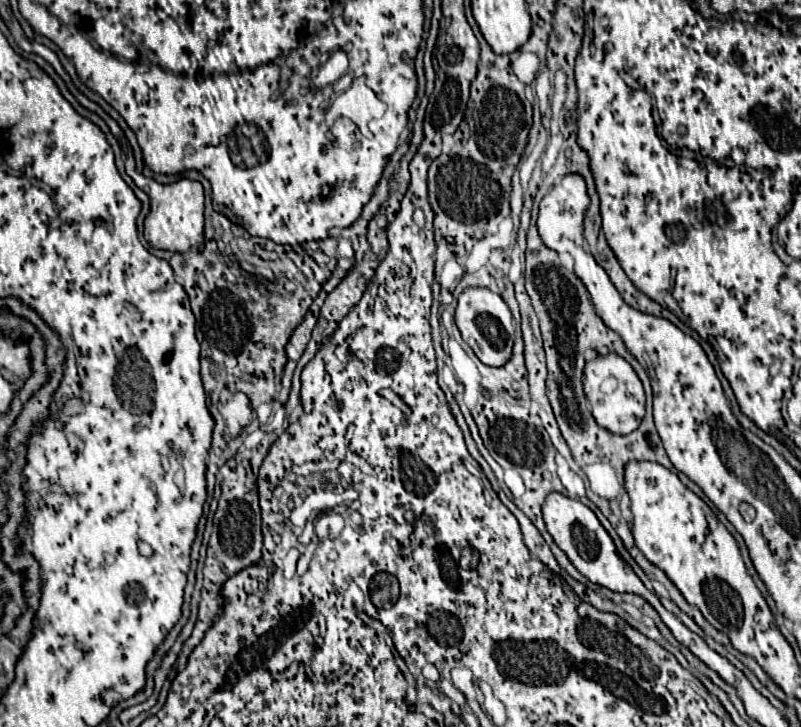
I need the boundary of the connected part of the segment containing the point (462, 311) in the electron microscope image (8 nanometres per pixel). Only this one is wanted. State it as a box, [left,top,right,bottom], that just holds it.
[456,288,514,368]

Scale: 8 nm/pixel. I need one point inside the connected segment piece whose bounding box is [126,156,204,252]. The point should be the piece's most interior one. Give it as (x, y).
(176, 221)

